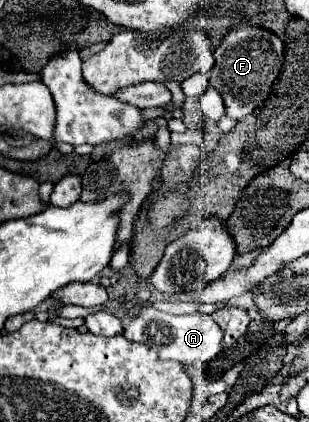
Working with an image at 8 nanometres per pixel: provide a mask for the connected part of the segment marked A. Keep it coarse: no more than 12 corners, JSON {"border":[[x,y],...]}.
{"border":[[142,306],[128,340],[164,360],[214,360],[224,332],[210,316]]}

